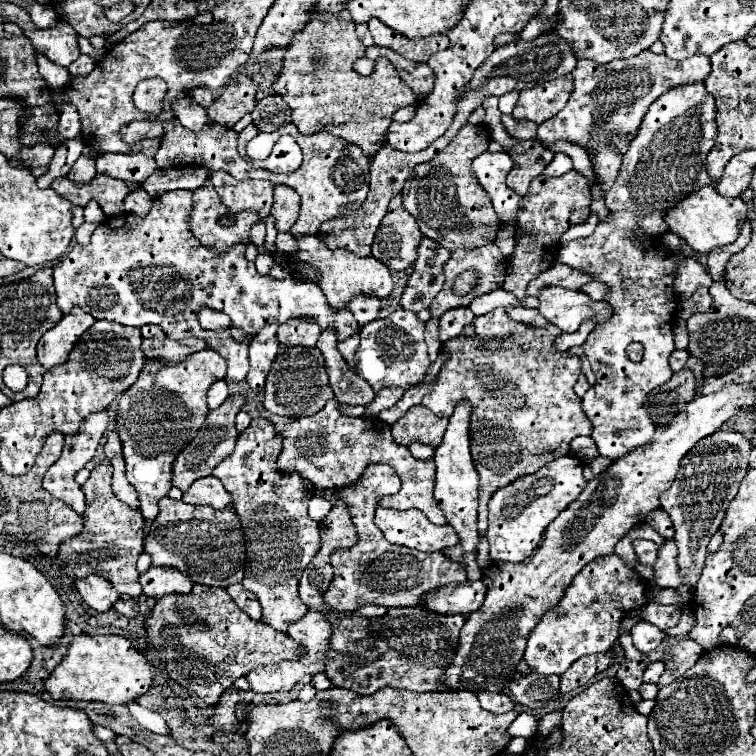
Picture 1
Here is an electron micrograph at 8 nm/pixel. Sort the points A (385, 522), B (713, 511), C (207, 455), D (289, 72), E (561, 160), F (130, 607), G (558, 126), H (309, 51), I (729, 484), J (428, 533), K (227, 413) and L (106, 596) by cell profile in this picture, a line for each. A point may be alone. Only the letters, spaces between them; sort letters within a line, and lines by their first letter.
A J
B I
C K
D H
E
F
G
L

